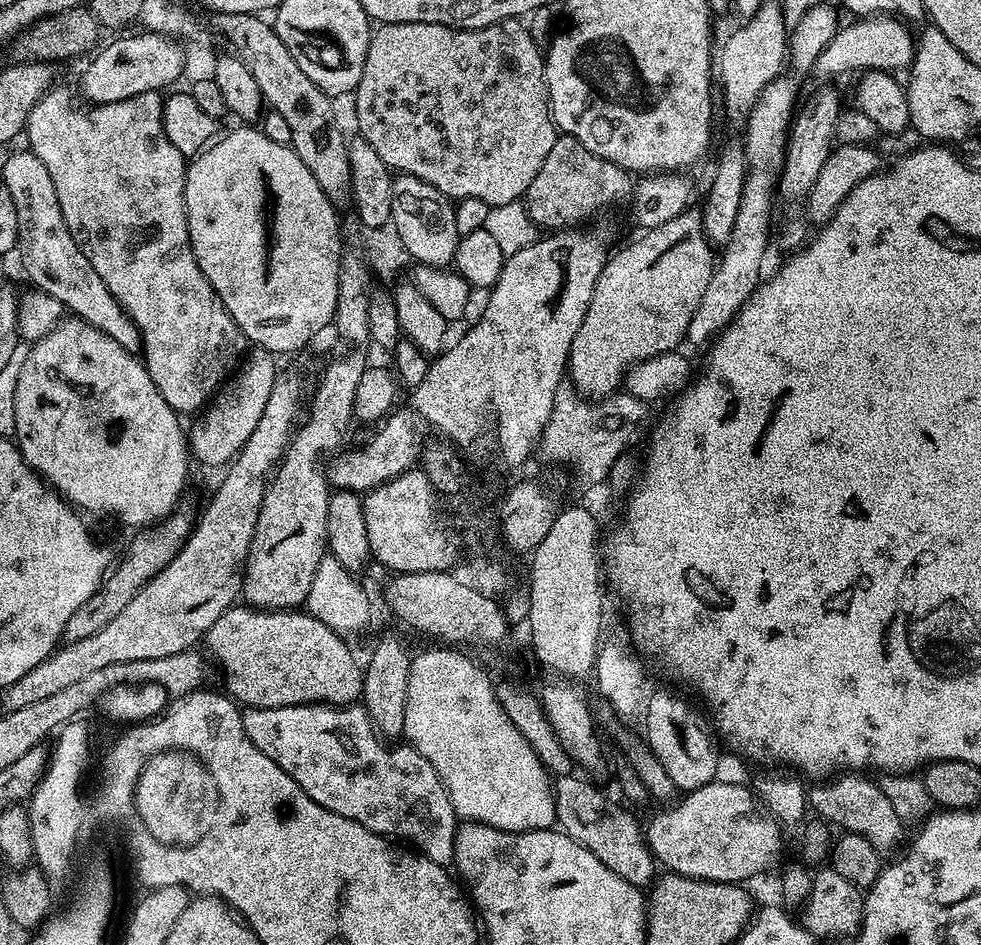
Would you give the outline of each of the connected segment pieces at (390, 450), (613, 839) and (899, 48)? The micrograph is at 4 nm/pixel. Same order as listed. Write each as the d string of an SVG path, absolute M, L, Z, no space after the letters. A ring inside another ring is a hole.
M396 410L375 429L376 437L369 444L356 448L353 452L340 450L327 461L326 475L329 485L336 490L347 490L367 494L372 489L390 482L394 477L407 472L418 460L418 437L412 420L406 413Z
M557 775L553 781L553 792L556 821L561 831L586 846L620 878L639 888L651 885L658 872L658 862L648 848L642 824L636 820L635 813L608 800L594 785L578 776Z
M881 14L879 16L863 17L852 24L839 27L825 50L818 55L811 68L811 73L820 82L828 82L832 76L848 72L865 72L871 69L888 73L899 73L899 68L907 69L914 55L914 32L911 32L905 21Z

